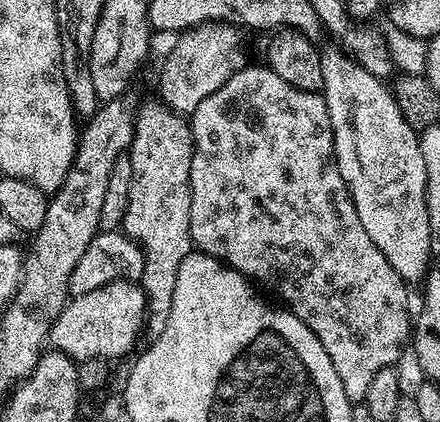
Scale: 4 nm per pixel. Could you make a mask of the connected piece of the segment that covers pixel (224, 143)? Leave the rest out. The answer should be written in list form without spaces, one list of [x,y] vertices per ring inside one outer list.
[[[247,63],[223,87],[201,100],[197,109],[190,114],[189,124],[195,144],[191,164],[191,239],[194,248],[236,269],[260,286],[275,285],[275,293],[280,297],[278,300],[293,315],[297,315],[297,319],[301,319],[301,323],[305,323],[305,327],[309,327],[309,331],[313,331],[317,339],[321,339],[321,347],[325,347],[325,355],[333,359],[333,371],[337,371],[337,379],[341,379],[347,398],[352,403],[362,403],[377,371],[392,368],[409,344],[413,313],[412,310],[407,310],[408,283],[390,266],[388,259],[377,249],[377,244],[369,239],[368,232],[358,219],[349,187],[335,162],[333,127],[330,125],[329,110],[322,92],[301,91],[293,87],[293,83],[285,83],[285,79],[281,79],[277,71],[267,68],[266,64]]]

